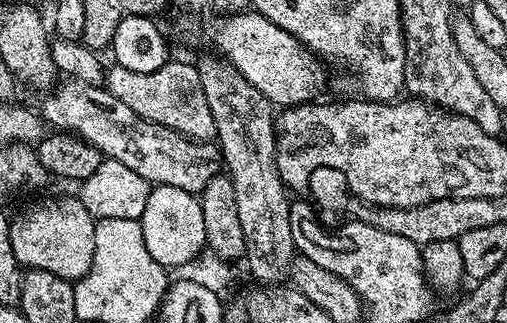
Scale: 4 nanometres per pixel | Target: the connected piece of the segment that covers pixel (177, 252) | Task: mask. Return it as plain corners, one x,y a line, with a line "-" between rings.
154,187
149,204
145,204
141,223
149,255
153,256
153,259
157,260
157,264
163,267
183,266
186,262
193,261
199,253
204,253
207,246
200,199
181,188

